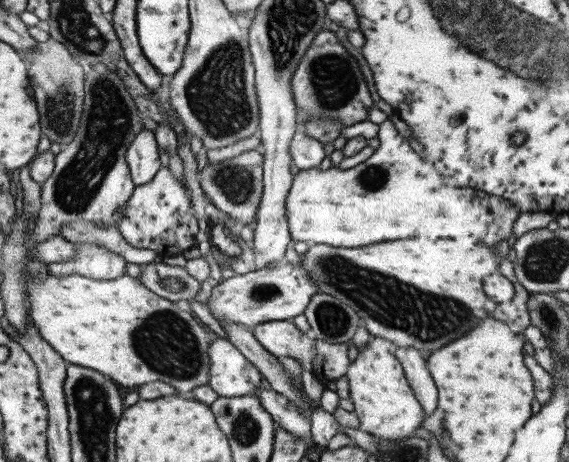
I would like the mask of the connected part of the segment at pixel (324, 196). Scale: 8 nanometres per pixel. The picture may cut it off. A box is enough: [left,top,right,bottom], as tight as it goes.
[285,120,519,247]

